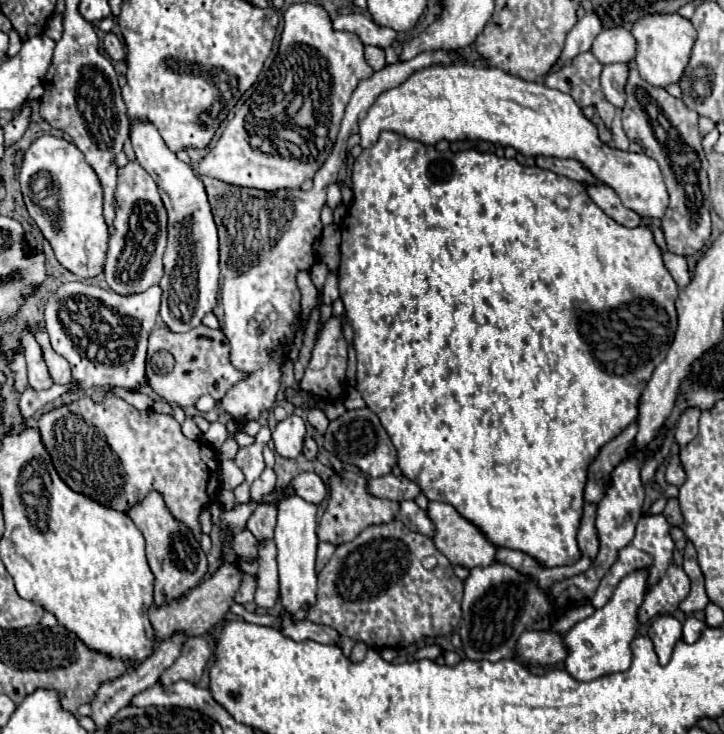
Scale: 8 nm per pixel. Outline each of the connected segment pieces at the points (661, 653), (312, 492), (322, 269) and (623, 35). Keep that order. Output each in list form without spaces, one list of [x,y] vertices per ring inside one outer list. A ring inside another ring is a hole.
[[[659,615],[657,619],[651,621],[647,629],[647,637],[655,645],[659,665],[667,665],[675,643],[681,639],[681,623],[673,615]]]
[[[299,473],[287,485],[295,485],[295,493],[311,503],[321,503],[327,495],[325,483],[315,473]]]
[[[317,263],[313,265],[315,269],[311,269],[311,279],[313,279],[313,285],[321,291],[323,285],[325,285],[325,277],[327,277],[327,267],[323,263]]]
[[[625,27],[603,29],[593,41],[591,53],[603,63],[629,63],[635,59],[635,37]]]

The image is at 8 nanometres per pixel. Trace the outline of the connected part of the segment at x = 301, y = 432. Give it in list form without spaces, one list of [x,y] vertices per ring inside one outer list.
[[[291,415],[285,421],[281,421],[273,429],[273,441],[275,441],[275,451],[283,459],[297,459],[305,447],[305,423],[303,423],[303,419],[297,415]]]

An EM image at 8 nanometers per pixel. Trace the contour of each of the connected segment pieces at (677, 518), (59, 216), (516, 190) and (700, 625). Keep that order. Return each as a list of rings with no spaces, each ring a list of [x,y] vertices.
[[[669,499],[669,501],[667,501],[663,515],[667,517],[667,521],[669,521],[671,525],[675,525],[675,527],[681,527],[681,525],[683,525],[683,517],[681,517],[679,501],[677,501],[677,499]]]
[[[41,135],[23,155],[19,185],[27,211],[51,243],[57,261],[79,277],[87,279],[99,275],[103,271],[109,239],[103,221],[103,191],[83,153],[63,137]]]
[[[383,131],[379,135],[379,141],[369,147],[363,149],[363,153],[355,159],[353,163],[353,203],[347,211],[347,217],[341,225],[341,265],[339,265],[339,291],[341,291],[341,301],[345,305],[345,317],[351,323],[354,331],[353,347],[357,351],[357,391],[363,395],[367,407],[381,419],[381,425],[385,427],[385,431],[389,433],[395,449],[397,449],[397,457],[399,457],[399,467],[403,471],[403,475],[415,483],[419,483],[423,495],[429,501],[443,501],[443,503],[451,503],[465,519],[469,519],[471,523],[475,523],[487,537],[491,543],[499,545],[499,547],[509,547],[509,549],[519,549],[531,557],[535,557],[541,565],[545,567],[557,567],[557,565],[573,565],[579,557],[581,551],[577,547],[577,527],[581,521],[581,513],[583,513],[583,487],[585,487],[585,479],[587,479],[587,467],[589,463],[595,459],[597,451],[601,445],[605,445],[607,441],[611,441],[615,435],[619,435],[629,423],[633,423],[637,419],[637,399],[641,395],[641,391],[645,389],[647,381],[651,379],[653,369],[665,359],[669,345],[673,341],[675,329],[677,329],[677,313],[675,313],[675,299],[677,299],[677,283],[673,281],[673,277],[669,275],[669,271],[663,265],[661,259],[661,251],[653,241],[653,233],[647,227],[623,227],[619,223],[615,223],[611,217],[607,217],[603,213],[603,209],[599,209],[587,189],[577,183],[571,181],[563,175],[557,175],[553,171],[547,169],[539,169],[535,167],[523,167],[519,165],[515,159],[505,159],[505,157],[497,157],[493,153],[479,153],[479,151],[459,151],[459,153],[443,153],[439,155],[433,147],[425,147],[415,139],[407,139],[401,133],[395,131]]]
[[[689,617],[683,624],[682,640],[688,644],[694,643],[700,637],[702,630],[706,626],[703,621],[695,617]]]

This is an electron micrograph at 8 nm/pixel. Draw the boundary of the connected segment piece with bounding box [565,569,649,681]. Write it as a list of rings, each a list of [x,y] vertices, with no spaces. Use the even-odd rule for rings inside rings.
[[[637,569],[621,579],[617,585],[611,601],[597,609],[591,617],[579,621],[567,635],[565,645],[569,649],[569,655],[565,659],[565,669],[577,679],[577,681],[593,681],[595,677],[603,677],[609,673],[627,671],[631,667],[631,641],[637,635],[639,629],[639,609],[643,605],[643,599],[649,589],[649,571]]]

